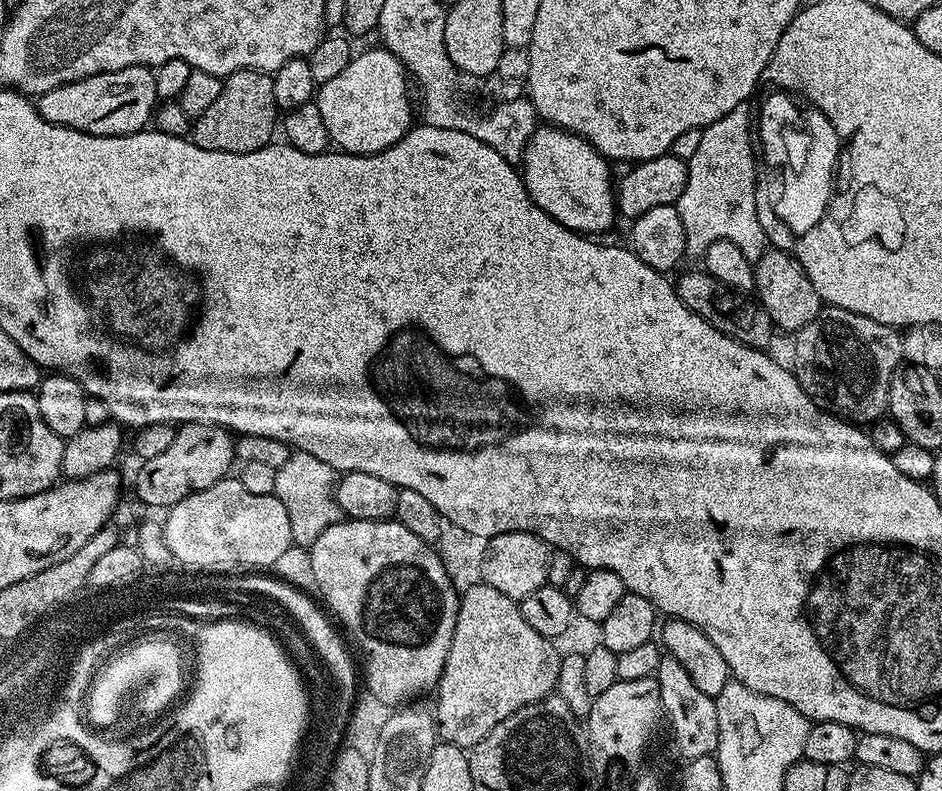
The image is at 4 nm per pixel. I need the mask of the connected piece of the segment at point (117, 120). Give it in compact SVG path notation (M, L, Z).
M126 66L126 70L114 70L106 74L94 74L78 82L54 86L35 101L36 109L54 126L66 126L70 130L82 130L95 136L129 136L149 127L158 107L156 99L156 73L146 66Z

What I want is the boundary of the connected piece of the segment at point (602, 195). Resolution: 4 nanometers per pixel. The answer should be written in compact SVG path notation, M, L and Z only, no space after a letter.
M551 126L537 127L522 161L524 185L530 198L550 218L581 234L604 232L615 220L616 194L609 161L590 142L572 132Z

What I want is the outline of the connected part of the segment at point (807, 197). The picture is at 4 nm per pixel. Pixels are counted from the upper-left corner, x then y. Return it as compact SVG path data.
M783 90L773 93L773 96L765 98L764 105L760 108L760 116L764 121L761 124L759 121L758 128L764 133L758 136L758 140L766 147L772 148L773 158L780 163L780 197L775 197L774 200L778 218L786 222L793 234L799 234L818 226L818 222L824 217L824 211L828 209L828 202L834 195L832 179L835 178L836 172L838 176L838 161L842 156L842 136L818 108L805 106L795 95Z

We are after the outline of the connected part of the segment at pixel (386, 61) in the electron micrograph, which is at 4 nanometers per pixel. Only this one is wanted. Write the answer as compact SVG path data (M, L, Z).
M383 46L357 51L342 74L319 85L314 103L322 114L329 141L339 151L372 156L394 146L413 127L412 100L408 97L406 65Z

